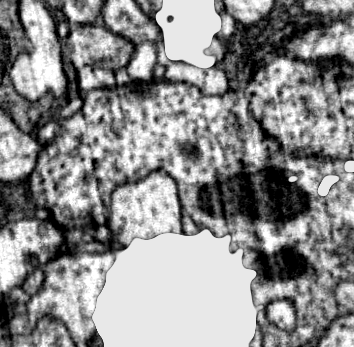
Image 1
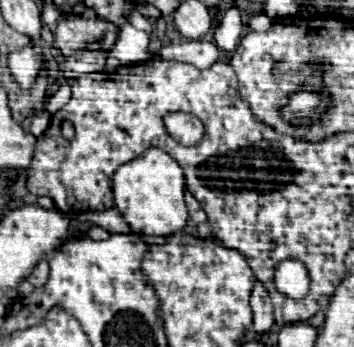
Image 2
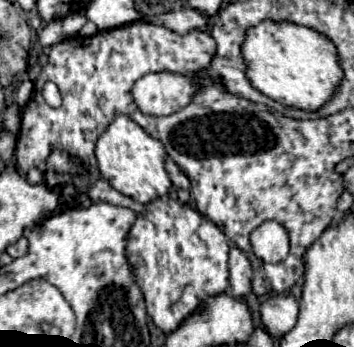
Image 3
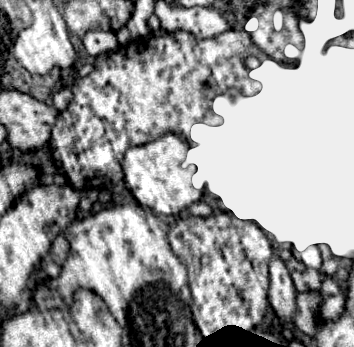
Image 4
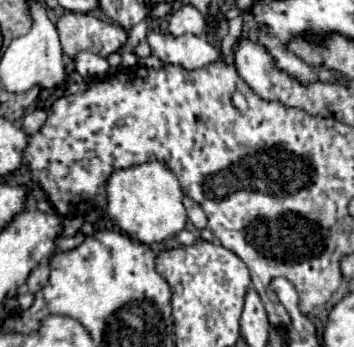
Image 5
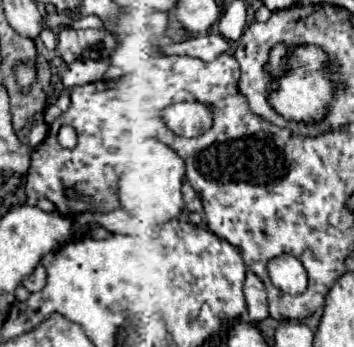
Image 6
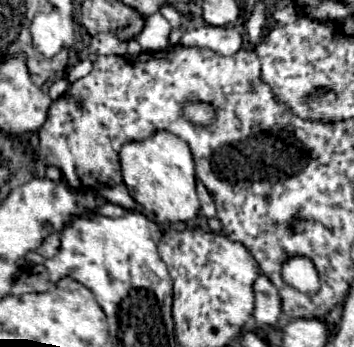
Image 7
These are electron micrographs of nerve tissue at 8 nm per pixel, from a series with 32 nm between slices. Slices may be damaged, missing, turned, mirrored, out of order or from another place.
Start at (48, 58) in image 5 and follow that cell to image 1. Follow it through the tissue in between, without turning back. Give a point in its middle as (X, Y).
(33, 75)

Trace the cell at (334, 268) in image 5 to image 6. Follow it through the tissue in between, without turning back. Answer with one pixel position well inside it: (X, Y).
(261, 191)

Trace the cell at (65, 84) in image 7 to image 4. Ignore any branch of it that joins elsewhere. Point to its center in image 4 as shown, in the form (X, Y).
(63, 100)

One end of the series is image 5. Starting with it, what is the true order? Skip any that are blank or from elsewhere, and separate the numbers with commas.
5, 4, 1, 7, 2, 6, 3

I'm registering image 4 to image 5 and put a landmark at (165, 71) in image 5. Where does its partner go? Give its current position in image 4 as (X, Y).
(173, 42)

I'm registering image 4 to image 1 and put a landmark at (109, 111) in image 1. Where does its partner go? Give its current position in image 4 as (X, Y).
(116, 72)

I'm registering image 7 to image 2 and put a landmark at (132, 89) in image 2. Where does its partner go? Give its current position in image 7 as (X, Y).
(149, 74)

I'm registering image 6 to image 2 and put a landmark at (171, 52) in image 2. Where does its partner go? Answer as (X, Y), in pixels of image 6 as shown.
(173, 48)

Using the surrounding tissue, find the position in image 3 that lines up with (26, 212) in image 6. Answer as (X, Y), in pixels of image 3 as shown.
(13, 185)

